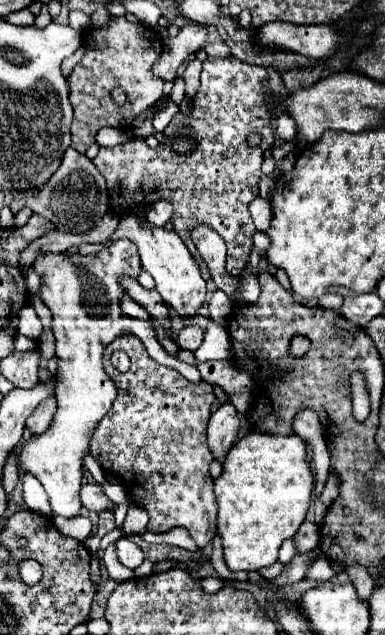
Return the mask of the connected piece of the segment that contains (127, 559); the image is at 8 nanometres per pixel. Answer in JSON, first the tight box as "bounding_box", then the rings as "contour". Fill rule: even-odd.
{"bounding_box":[114,537,144,569],"contour":[[[120,537],[114,545],[116,545],[116,555],[124,567],[136,569],[144,561],[144,551],[132,539]]]}

